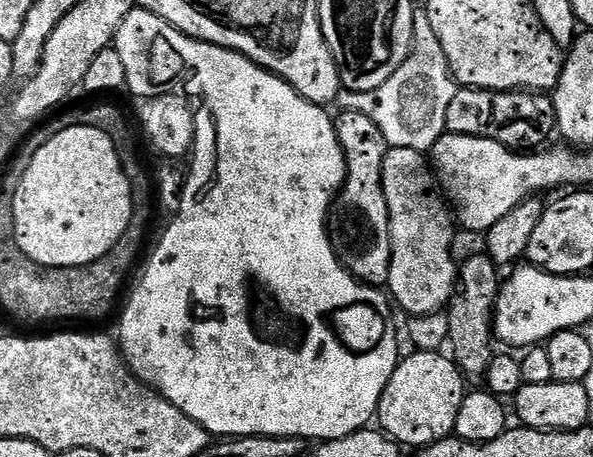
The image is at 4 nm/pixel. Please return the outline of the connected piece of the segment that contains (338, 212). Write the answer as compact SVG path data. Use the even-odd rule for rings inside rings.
M355 110L338 112L335 117L337 138L345 152L345 182L329 206L327 228L337 258L359 281L385 287L391 271L391 231L389 208L383 191L383 159L387 144L374 120Z

